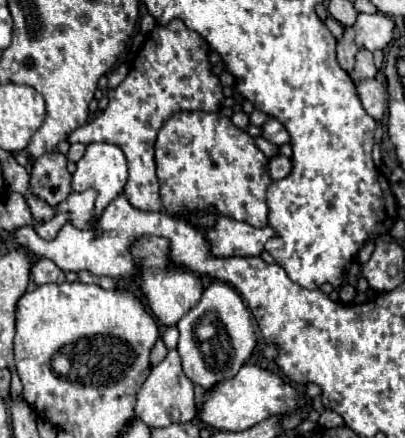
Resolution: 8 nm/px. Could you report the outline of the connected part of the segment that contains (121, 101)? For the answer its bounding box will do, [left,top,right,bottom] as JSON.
[69,18,223,212]

